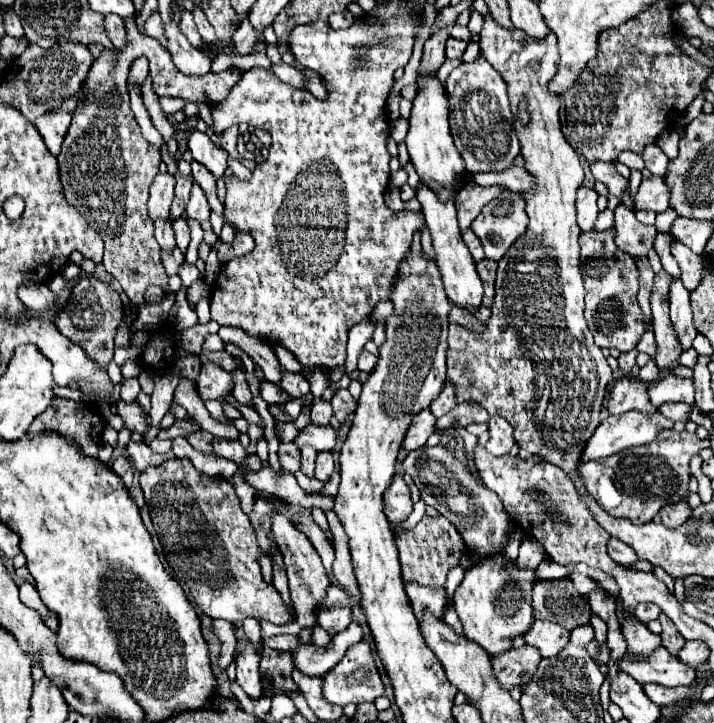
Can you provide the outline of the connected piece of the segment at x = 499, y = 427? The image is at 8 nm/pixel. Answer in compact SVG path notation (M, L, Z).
M499 415L491 417L491 419L488 421L488 425L491 439L487 441L485 449L487 449L489 453L493 453L495 457L509 455L511 447L515 445L515 439L513 439L513 429L511 429L511 425L509 425L509 423L507 423L503 417L499 417Z

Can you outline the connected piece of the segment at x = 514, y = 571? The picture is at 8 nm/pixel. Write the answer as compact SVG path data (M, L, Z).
M501 553L489 555L467 569L453 595L453 607L463 623L465 637L479 643L489 655L499 655L511 649L511 641L517 635L523 635L535 621L531 605L531 591L535 583L535 571L519 569Z

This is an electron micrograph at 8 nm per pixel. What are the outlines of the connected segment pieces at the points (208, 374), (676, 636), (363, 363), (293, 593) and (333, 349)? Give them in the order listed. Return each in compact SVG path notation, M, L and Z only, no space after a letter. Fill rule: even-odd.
M201 363L201 375L197 377L195 385L203 401L207 399L223 401L233 391L233 377L215 363Z
M661 613L659 621L661 621L661 625L663 625L663 633L661 633L663 647L665 647L665 649L669 649L669 653L677 655L677 653L681 651L681 647L685 645L685 639L683 639L683 635L681 635L681 633L675 629L673 621L671 621L671 619L669 619L665 613Z
M363 351L361 355L359 355L359 371L367 371L367 373L371 373L373 371L373 367L375 367L375 363L377 363L377 357L375 355L371 355L369 351Z
M275 515L275 519L273 519L273 533L275 533L275 541L277 541L277 545L281 549L281 555L285 559L287 577L289 577L290 596L293 599L296 619L291 621L291 625L281 625L281 627L279 625L271 625L267 621L259 621L259 623L263 627L263 637L281 634L297 635L301 627L317 627L319 625L315 621L315 609L319 609L319 605L323 605L325 595L327 595L327 587L331 583L327 579L323 563L321 563L319 555L317 555L315 547L311 545L311 541L285 515Z
M311 23L309 25L299 25L291 31L291 53L295 55L297 61L305 61L307 67L311 67L313 71L317 71L325 81L327 81L327 99L325 101L317 101L309 91L305 89L298 89L287 85L279 80L271 69L264 68L252 68L251 71L245 71L241 81L235 85L235 89L231 89L231 95L219 103L219 105L213 105L211 107L211 113L213 113L213 121L215 121L215 133L221 135L225 133L231 125L239 125L239 123L247 123L249 127L259 127L259 129L265 129L271 137L273 137L273 143L271 143L271 149L269 149L269 157L265 163L259 163L251 177L249 179L237 179L235 175L227 177L225 179L225 185L227 185L227 201L225 201L225 219L229 223L233 223L233 227L237 231L243 231L243 233L249 233L255 241L255 249L241 257L241 259L233 259L229 263L225 263L225 267L221 269L219 277L217 277L217 283L211 291L211 321L217 321L219 325L227 325L227 327L239 327L243 329L247 335L255 337L255 339L261 339L261 341L267 341L271 345L281 345L285 347L287 351L291 351L295 355L295 359L301 363L301 365L307 365L307 367L325 367L325 369L335 369L335 367L341 367L345 363L345 357L347 357L347 331L357 325L359 321L363 321L365 317L371 315L373 307L383 301L383 299L389 299L391 295L391 287L393 287L393 281L397 277L397 269L399 269L399 263L403 261L403 257L409 253L409 247L411 247L411 239L413 239L413 233L419 229L425 227L425 219L421 213L407 213L407 211L391 211L387 205L385 205L385 187L389 183L389 161L391 161L391 155L387 151L387 139L389 139L389 117L385 115L385 101L391 93L391 87L393 87L393 73L399 69L399 67L405 67L407 61L411 59L411 53L413 53L413 37L409 41L403 41L399 39L399 47L375 47L377 41L371 41L369 37L365 41L361 41L359 45L359 39L355 41L355 47L341 47L341 35L337 33L327 33L327 25L313 25L313 29L317 29L317 33L313 33L313 39L311 39Z

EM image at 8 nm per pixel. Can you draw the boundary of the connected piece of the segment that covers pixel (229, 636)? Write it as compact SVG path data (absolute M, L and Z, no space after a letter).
M213 619L211 629L213 629L213 633L219 637L219 641L223 645L221 653L223 655L227 655L227 653L233 655L235 653L235 645L237 645L237 639L235 639L235 633L233 633L233 625L223 621L223 619Z

